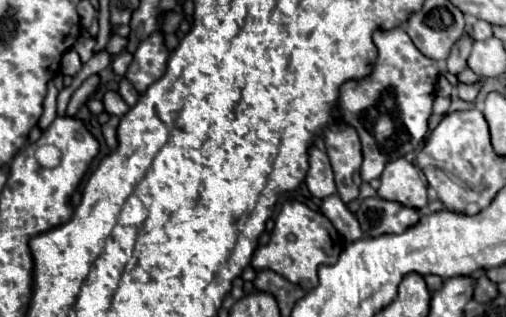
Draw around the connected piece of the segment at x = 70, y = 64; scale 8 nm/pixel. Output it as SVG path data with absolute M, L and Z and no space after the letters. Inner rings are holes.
M69 49L65 55L63 55L63 59L61 59L61 73L63 75L75 75L79 69L81 69L81 59L79 59L79 55L77 55L77 51L73 51L73 49Z

